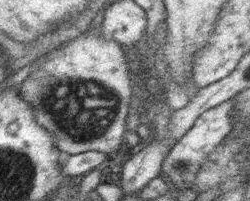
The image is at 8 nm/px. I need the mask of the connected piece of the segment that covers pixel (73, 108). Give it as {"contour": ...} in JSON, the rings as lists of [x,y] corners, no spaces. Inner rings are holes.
{"contour":[[[82,34],[72,42],[46,54],[46,62],[20,84],[20,92],[24,100],[31,102],[37,123],[54,135],[55,145],[63,154],[82,154],[89,150],[109,154],[118,150],[127,132],[126,115],[132,98],[130,68],[123,47],[113,40],[102,39],[102,35],[93,38]]]}

